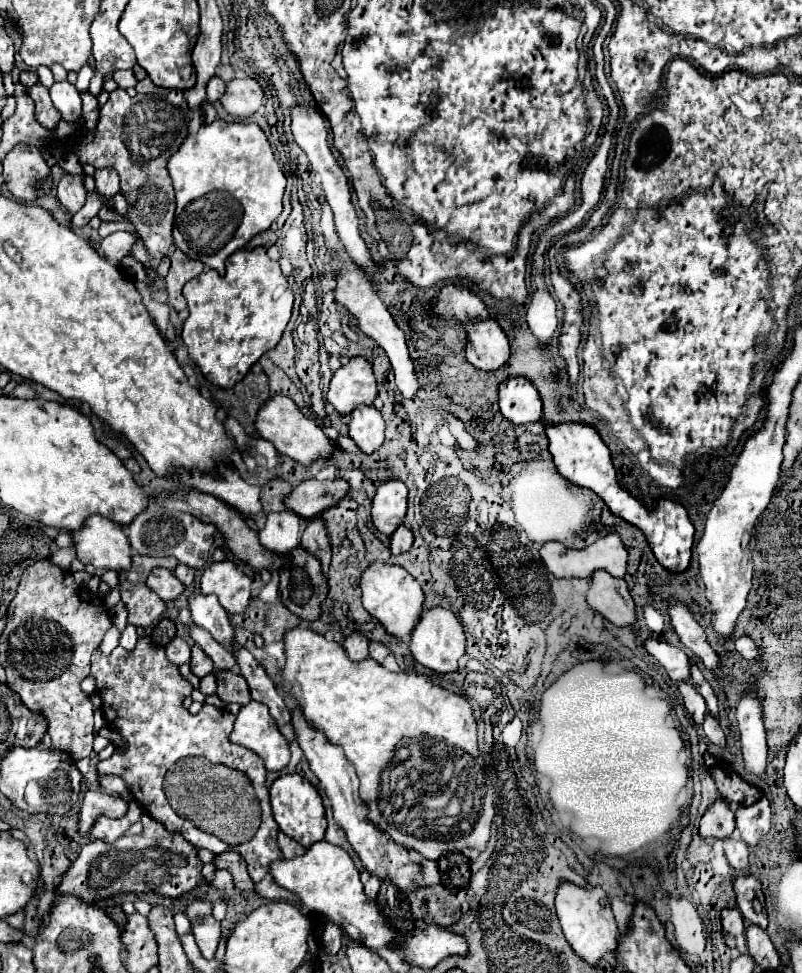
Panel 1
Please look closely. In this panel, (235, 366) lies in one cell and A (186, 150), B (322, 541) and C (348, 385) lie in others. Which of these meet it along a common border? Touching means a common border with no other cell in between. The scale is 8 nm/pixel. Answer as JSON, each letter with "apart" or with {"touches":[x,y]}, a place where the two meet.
{"A":{"touches":[224,262]},"B":"apart","C":"apart"}

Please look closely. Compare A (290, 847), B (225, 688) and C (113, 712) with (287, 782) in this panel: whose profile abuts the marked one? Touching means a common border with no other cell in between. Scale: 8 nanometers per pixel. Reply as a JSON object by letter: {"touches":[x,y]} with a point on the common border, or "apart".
{"A":{"touches":[293,838]},"B":"apart","C":{"touches":[272,810]}}

